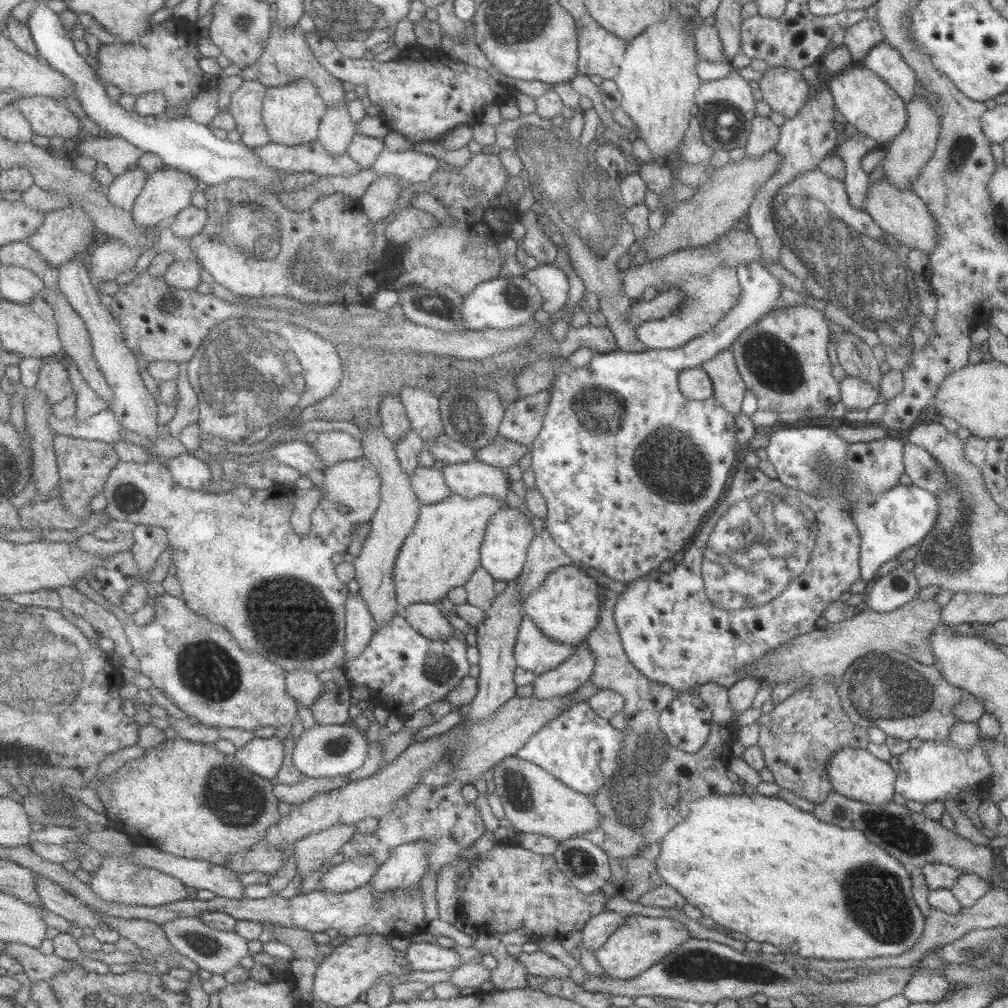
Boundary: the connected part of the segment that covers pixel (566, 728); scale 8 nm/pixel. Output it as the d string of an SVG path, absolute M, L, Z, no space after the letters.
M584 700L566 710L559 720L547 724L516 755L553 773L577 792L591 795L619 770L623 739L621 730L611 728L607 719L597 717Z

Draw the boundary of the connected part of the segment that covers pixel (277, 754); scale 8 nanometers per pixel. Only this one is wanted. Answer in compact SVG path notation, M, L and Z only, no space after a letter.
M275 737L255 738L235 752L245 766L268 779L278 776L287 755L284 742Z

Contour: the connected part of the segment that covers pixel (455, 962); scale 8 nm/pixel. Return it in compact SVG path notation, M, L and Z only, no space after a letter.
M412 942L405 951L412 964L412 970L450 971L463 964L459 963L459 954L454 949L445 948L437 942Z

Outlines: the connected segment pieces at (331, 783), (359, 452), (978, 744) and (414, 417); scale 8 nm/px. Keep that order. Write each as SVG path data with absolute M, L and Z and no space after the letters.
M350 775L338 777L326 777L322 779L306 780L294 785L288 785L279 782L275 785L277 798L281 802L287 802L290 805L298 805L320 792L327 792L336 788L341 788L351 783Z
M335 429L320 433L319 437L311 443L326 466L333 466L341 461L349 461L364 456L362 441L353 438L351 434Z
M977 738L971 748L957 748L951 741L925 740L915 748L898 755L891 755L886 762L895 773L894 792L905 800L914 800L921 804L955 798L961 789L973 787L977 782L990 778L990 764L987 760L983 739Z
M409 385L401 392L400 400L406 406L412 428L417 429L425 442L437 440L444 432L440 398L428 389Z

